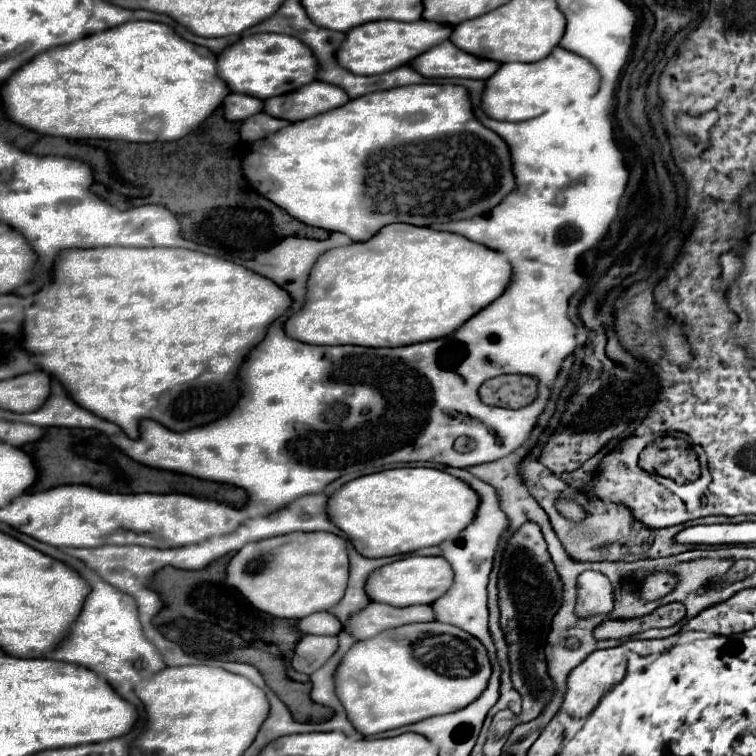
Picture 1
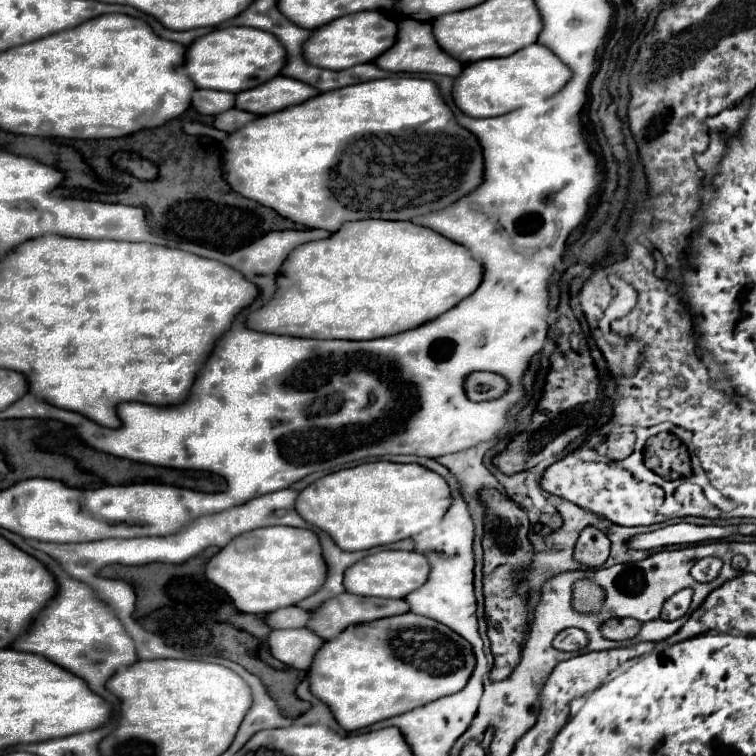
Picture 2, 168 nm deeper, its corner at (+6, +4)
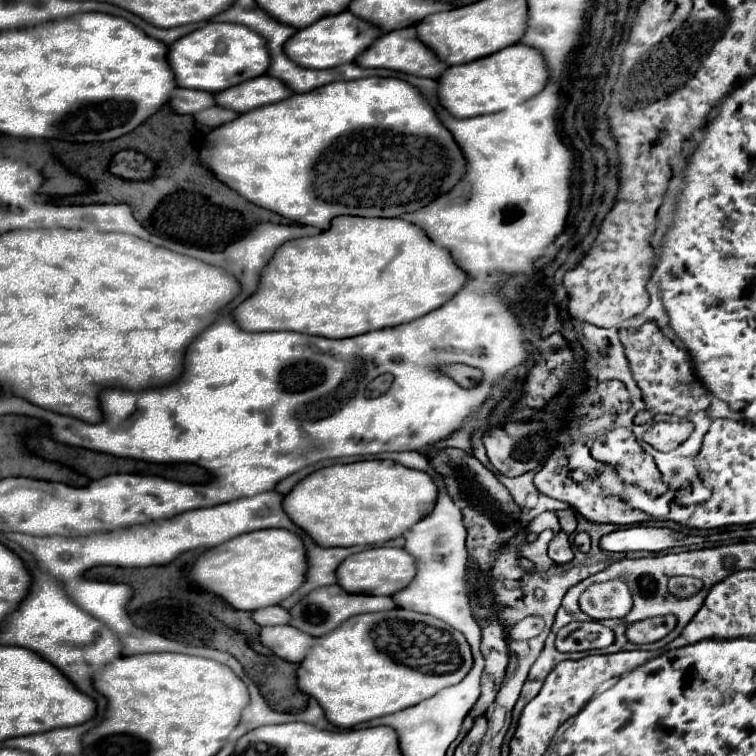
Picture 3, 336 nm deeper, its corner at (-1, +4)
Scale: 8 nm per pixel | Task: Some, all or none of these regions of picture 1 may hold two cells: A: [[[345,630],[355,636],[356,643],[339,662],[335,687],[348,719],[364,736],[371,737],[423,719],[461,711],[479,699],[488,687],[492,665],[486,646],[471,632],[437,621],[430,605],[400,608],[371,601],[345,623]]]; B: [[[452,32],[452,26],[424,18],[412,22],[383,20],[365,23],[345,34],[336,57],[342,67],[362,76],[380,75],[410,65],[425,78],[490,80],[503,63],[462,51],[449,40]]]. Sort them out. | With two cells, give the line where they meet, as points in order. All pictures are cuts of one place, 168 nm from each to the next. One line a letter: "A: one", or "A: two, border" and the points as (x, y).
A: two, border (435, 620), (401, 624), (382, 630), (370, 638), (356, 640)
B: two, border (449, 40), (425, 50), (409, 64)

